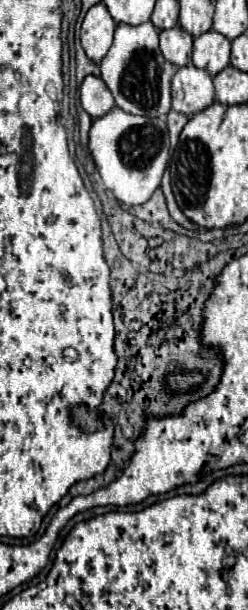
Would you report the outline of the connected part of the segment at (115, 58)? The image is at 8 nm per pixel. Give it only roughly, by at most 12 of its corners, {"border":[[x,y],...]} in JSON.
{"border":[[150,21],[118,25],[100,73],[122,111],[172,109],[176,67]]}

